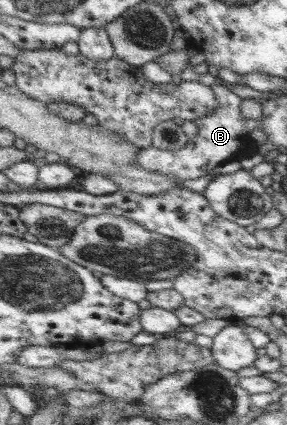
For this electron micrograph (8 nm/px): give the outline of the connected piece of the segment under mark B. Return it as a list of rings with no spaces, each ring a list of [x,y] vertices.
[[[219,83],[213,85],[213,90],[218,96],[219,106],[212,115],[194,121],[198,133],[189,139],[188,144],[178,150],[166,150],[154,146],[142,148],[137,155],[137,164],[140,167],[177,179],[198,179],[212,173],[219,163],[238,161],[255,152],[258,145],[250,139],[250,133],[246,133],[247,119],[241,110],[242,97]]]

